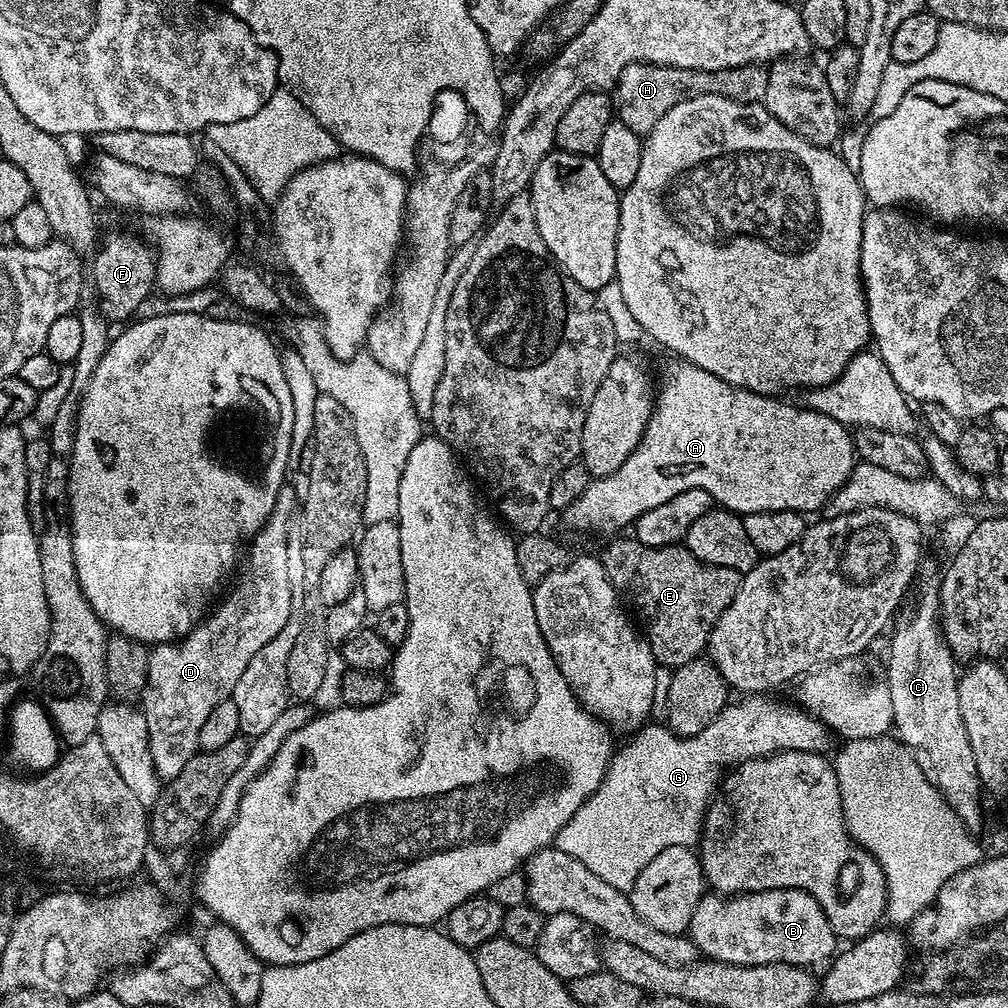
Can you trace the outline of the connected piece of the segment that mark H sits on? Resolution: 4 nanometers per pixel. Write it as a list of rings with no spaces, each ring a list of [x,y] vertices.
[[[631,64],[622,70],[614,85],[614,112],[615,115],[634,134],[640,137],[647,136],[666,110],[674,110],[678,102],[686,102],[690,98],[699,96],[721,96],[730,98],[734,102],[754,104],[763,101],[768,85],[768,68],[759,64],[751,64],[745,68],[727,68],[717,72],[706,70],[682,70],[661,64]]]

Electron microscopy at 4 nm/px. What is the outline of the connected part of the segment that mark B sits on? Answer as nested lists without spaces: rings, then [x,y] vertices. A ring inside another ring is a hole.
[[[797,888],[741,892],[727,898],[705,894],[694,910],[694,918],[690,918],[687,935],[701,957],[723,964],[823,965],[833,959],[838,948],[838,938],[822,906]]]

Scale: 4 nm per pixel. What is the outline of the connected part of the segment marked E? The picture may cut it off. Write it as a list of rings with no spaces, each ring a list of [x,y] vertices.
[[[635,538],[610,541],[602,563],[608,581],[616,587],[634,616],[636,611],[635,619],[657,665],[667,670],[701,659],[718,618],[726,606],[734,602],[742,579],[741,573],[726,570],[726,566],[710,566],[694,558],[694,554],[680,544],[651,548]]]

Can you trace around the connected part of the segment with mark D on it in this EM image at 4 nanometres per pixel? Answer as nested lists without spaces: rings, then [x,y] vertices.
[[[286,486],[281,487],[270,518],[257,530],[247,545],[248,557],[245,560],[243,557],[242,567],[239,569],[240,577],[237,578],[232,593],[220,605],[217,603],[179,642],[157,644],[149,651],[146,686],[142,693],[142,711],[146,718],[150,758],[161,781],[170,781],[182,773],[186,762],[198,752],[198,733],[202,731],[210,710],[214,710],[218,702],[231,697],[234,686],[238,686],[238,678],[242,678],[254,654],[258,654],[258,650],[262,650],[262,646],[266,646],[266,642],[270,642],[270,638],[274,638],[274,634],[278,634],[278,630],[286,626],[286,618],[290,618],[294,577],[290,574],[290,566],[286,562],[286,542],[288,523],[294,519],[295,512],[292,511],[295,508],[297,511],[298,492]]]

